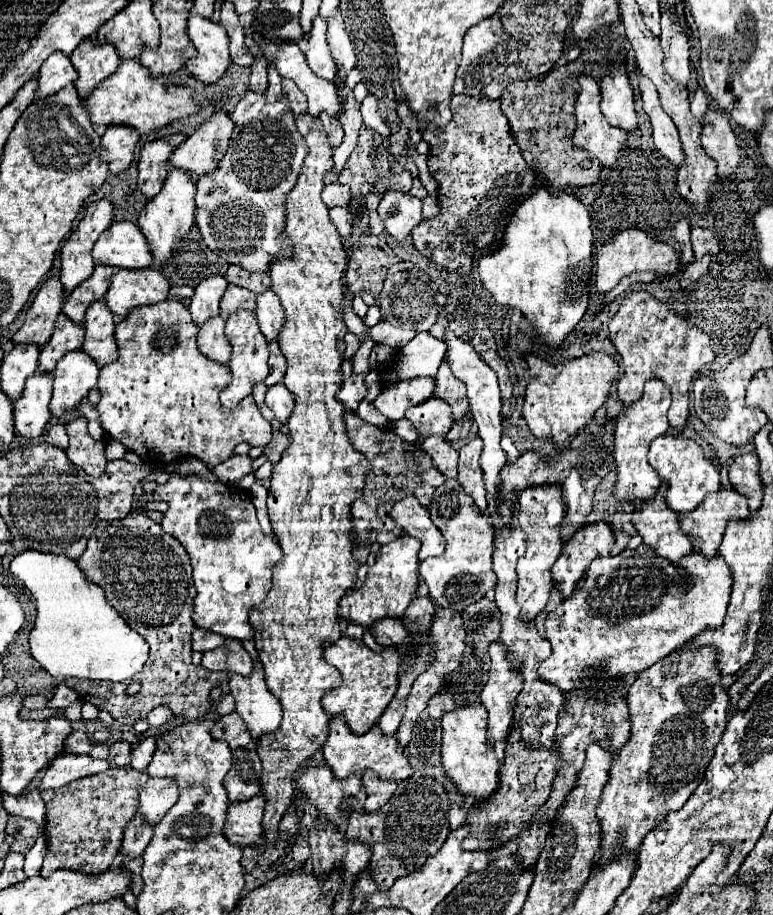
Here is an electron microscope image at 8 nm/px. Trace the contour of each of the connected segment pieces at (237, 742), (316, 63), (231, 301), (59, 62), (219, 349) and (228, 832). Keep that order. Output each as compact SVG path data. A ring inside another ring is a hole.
M231 713L231 715L221 717L213 725L211 735L217 741L225 741L231 749L241 749L241 747L247 747L251 743L251 735L249 735L243 719L239 719L237 713Z
M315 15L313 19L313 29L311 29L305 57L307 57L307 65L317 77L327 79L327 81L335 79L337 67L331 57L331 49L327 45L327 23L321 15Z
M229 285L221 299L221 313L231 315L237 309L256 309L256 295L253 297L253 291L247 291L243 287Z
M55 53L45 59L35 77L37 77L37 97L49 97L59 89L63 89L67 83L73 83L77 79L77 71L73 69L67 55Z
M215 317L215 319L209 319L201 329L199 329L199 335L197 335L197 343L199 343L199 349L205 357L217 361L217 363L229 363L231 359L231 345L223 333L225 329L225 319L223 317Z
M255 795L247 801L231 803L227 807L227 823L223 829L225 837L241 847L251 847L259 843L263 835L263 827L261 827L263 807L265 807L263 795Z

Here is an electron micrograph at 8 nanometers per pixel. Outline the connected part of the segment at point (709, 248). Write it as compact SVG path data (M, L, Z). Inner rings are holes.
M693 227L691 229L691 243L693 243L693 253L695 257L703 257L703 255L717 255L719 253L719 241L715 239L711 229L701 229L701 227Z

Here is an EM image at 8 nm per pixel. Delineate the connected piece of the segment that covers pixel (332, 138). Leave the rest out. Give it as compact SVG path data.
M321 113L319 119L321 119L323 125L325 125L325 133L327 133L329 145L337 147L337 145L341 143L341 139L343 139L343 127L341 127L341 123L339 123L335 117L327 117L327 113Z

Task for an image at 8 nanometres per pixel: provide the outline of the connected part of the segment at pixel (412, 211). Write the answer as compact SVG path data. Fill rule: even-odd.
M387 191L379 203L377 213L383 219L387 233L397 241L403 241L411 229L423 221L421 201L411 193Z

